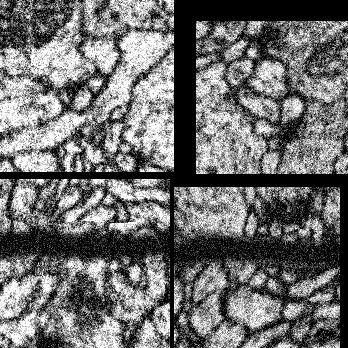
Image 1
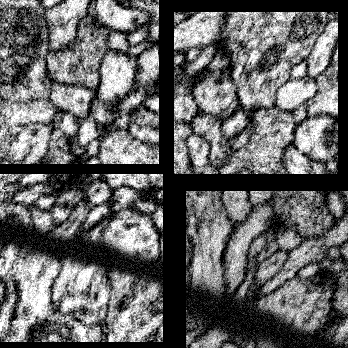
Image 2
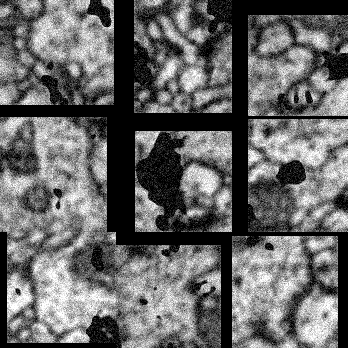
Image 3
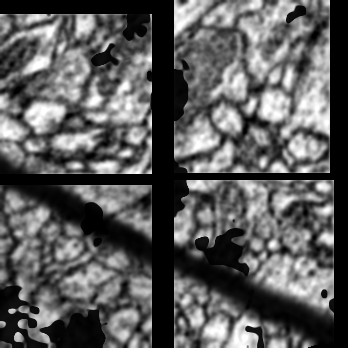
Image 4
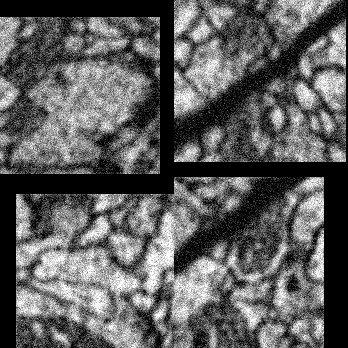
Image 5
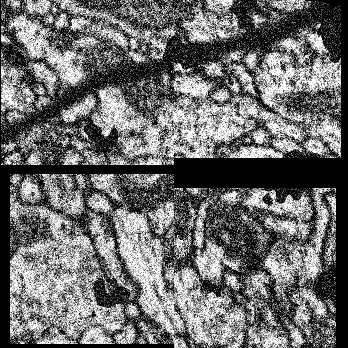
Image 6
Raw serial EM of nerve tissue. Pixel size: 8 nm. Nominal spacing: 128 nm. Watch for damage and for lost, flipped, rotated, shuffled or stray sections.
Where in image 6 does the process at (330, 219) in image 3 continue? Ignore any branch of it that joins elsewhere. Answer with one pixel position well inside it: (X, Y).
(102, 237)

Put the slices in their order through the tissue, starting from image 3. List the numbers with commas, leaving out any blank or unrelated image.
3, 6, 4, 5, 2, 1

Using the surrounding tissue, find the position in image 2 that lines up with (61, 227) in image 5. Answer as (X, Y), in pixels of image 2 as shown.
(0, 68)

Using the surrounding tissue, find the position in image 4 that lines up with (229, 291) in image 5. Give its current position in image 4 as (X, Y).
(83, 285)

